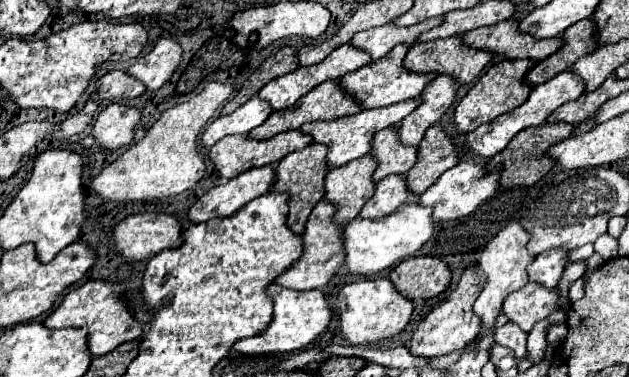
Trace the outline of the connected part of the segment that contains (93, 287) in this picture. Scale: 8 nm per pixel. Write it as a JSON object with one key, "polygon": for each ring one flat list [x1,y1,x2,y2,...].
{"polygon":[[89,280,83,286,71,290,59,308,51,312,43,326,47,328,87,328,87,350,91,356,103,356,115,350,119,344,135,340,143,334,141,324,133,318,129,308,123,304,123,288,119,284,107,284,103,280]]}

